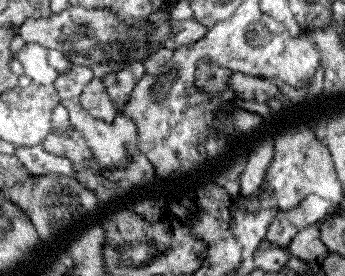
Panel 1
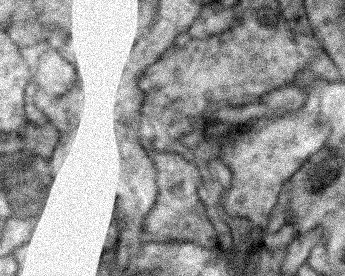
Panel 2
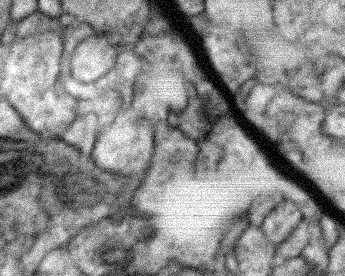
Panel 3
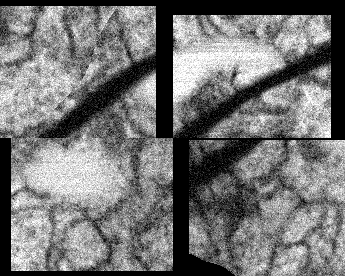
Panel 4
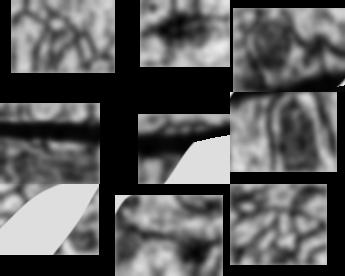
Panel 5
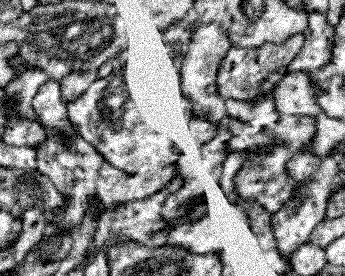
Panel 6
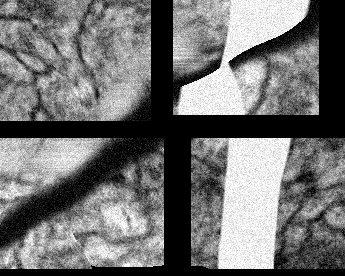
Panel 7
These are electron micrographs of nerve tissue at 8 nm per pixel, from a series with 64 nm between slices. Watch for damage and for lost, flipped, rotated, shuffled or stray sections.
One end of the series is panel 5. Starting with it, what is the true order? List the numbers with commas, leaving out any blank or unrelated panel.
5, 3, 4, 2, 7, 1, 6

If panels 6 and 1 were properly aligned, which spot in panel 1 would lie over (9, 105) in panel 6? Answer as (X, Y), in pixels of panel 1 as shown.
(57, 103)

